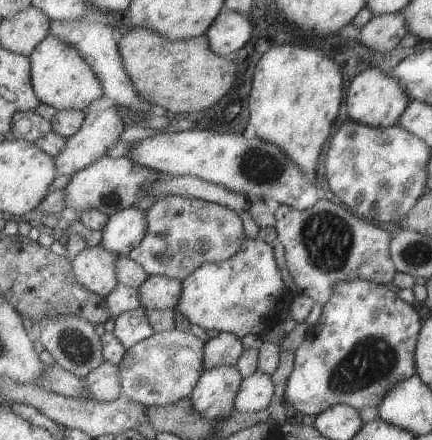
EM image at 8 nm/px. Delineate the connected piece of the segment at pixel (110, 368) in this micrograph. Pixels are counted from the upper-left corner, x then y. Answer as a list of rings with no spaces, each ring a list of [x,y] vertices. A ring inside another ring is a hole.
[[[104,361],[99,368],[95,368],[84,378],[89,399],[98,402],[111,402],[111,400],[117,400],[122,395],[118,364]]]

